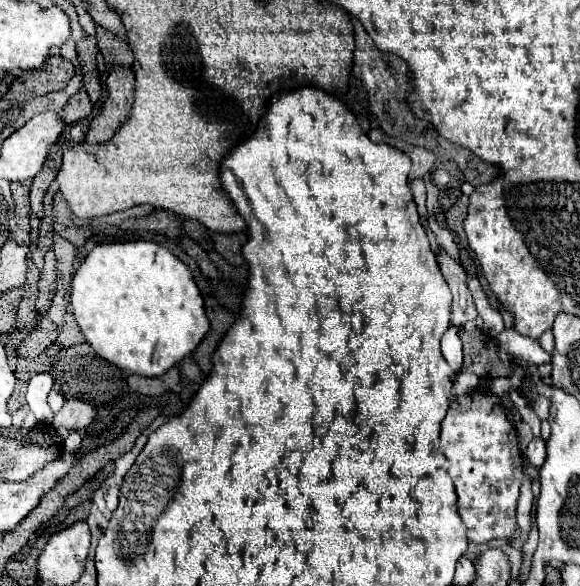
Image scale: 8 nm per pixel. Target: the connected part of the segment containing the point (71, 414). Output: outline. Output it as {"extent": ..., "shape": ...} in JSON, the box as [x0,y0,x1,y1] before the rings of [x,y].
{"extent":[53,399,95,429],"shape":[[[79,399],[65,401],[61,411],[53,417],[53,427],[67,427],[67,429],[85,429],[95,417],[95,409]]]}

